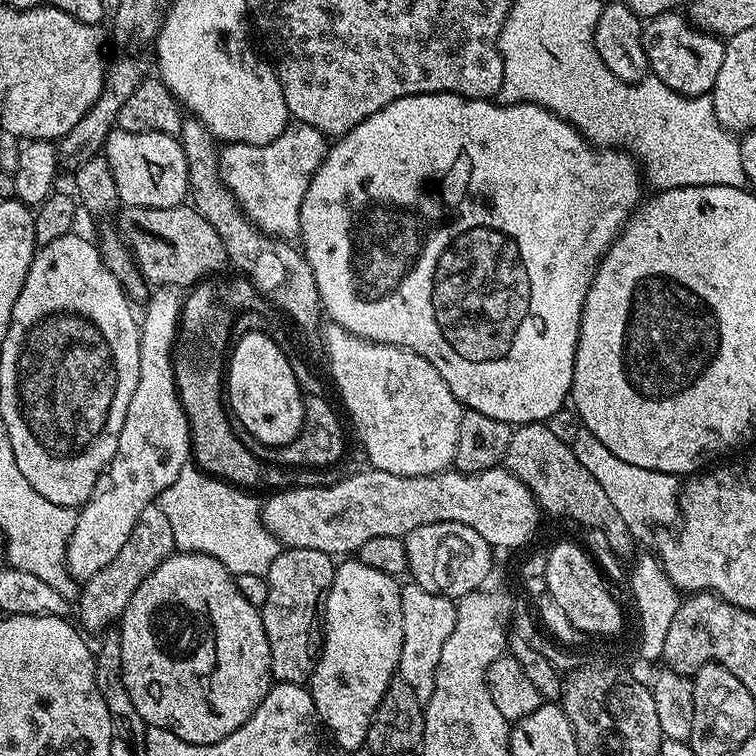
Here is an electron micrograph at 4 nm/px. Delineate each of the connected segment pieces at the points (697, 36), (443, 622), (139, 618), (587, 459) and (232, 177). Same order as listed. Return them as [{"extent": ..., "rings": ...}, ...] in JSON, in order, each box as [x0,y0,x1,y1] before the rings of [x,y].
[{"extent":[642,10,725,96],"rings":[[[673,10],[651,17],[644,24],[642,46],[646,50],[651,75],[679,96],[707,96],[716,85],[718,70],[722,70],[725,41],[695,28],[687,15]]]},{"extent":[399,582,456,702],"rings":[[[415,582],[405,583],[400,589],[402,598],[402,654],[400,655],[399,679],[414,690],[421,702],[427,702],[434,694],[434,678],[438,670],[438,658],[442,658],[442,646],[454,630],[456,604],[442,594],[430,594]]]},{"extent":[118,551,272,744],"rings":[[[173,551],[161,562],[154,571],[145,578],[138,590],[130,598],[126,610],[118,621],[118,631],[122,642],[122,678],[126,682],[126,690],[130,694],[130,702],[134,702],[134,710],[142,714],[144,723],[149,728],[161,728],[170,730],[182,742],[191,744],[213,744],[222,742],[234,730],[238,730],[258,710],[262,698],[266,698],[268,689],[272,687],[272,655],[270,654],[270,642],[266,638],[264,623],[260,617],[260,609],[256,608],[238,590],[233,574],[228,572],[225,565],[217,558],[207,556],[204,553]]]},{"extent":[571,430,682,530],"rings":[[[581,430],[571,445],[574,458],[582,462],[582,467],[593,476],[594,482],[601,484],[602,491],[608,495],[610,502],[614,502],[618,514],[626,518],[629,528],[639,530],[651,524],[675,525],[680,520],[682,484],[677,477],[658,470],[642,470],[642,466],[630,466],[630,462],[622,462],[618,454],[610,454],[610,450],[606,450],[606,446],[602,446],[602,442],[598,442],[598,438],[587,430]]]},{"extent":[220,122,329,241],"rings":[[[299,122],[289,123],[278,138],[269,144],[229,144],[220,148],[220,173],[224,185],[232,191],[234,198],[240,203],[240,208],[252,224],[259,226],[267,236],[274,236],[277,240],[295,241],[301,235],[300,211],[302,202],[306,198],[306,190],[312,181],[312,175],[320,169],[324,155],[328,153],[329,141],[324,133],[314,126],[306,126]]]}]

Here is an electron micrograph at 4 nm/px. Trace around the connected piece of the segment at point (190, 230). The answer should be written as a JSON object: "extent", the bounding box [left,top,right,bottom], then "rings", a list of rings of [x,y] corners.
{"extent":[116,204,228,288],"rings":[[[190,204],[160,208],[125,205],[116,218],[117,231],[127,241],[140,273],[151,285],[190,288],[227,267],[228,255],[218,232]]]}

